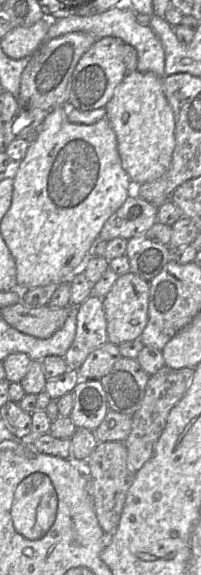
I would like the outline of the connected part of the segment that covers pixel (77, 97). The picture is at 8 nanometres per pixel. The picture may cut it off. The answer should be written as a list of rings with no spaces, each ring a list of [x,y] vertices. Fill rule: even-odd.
[[[112,36],[97,39],[78,61],[68,84],[67,102],[80,111],[92,111],[105,107],[113,97],[127,70],[123,62],[125,43]]]

